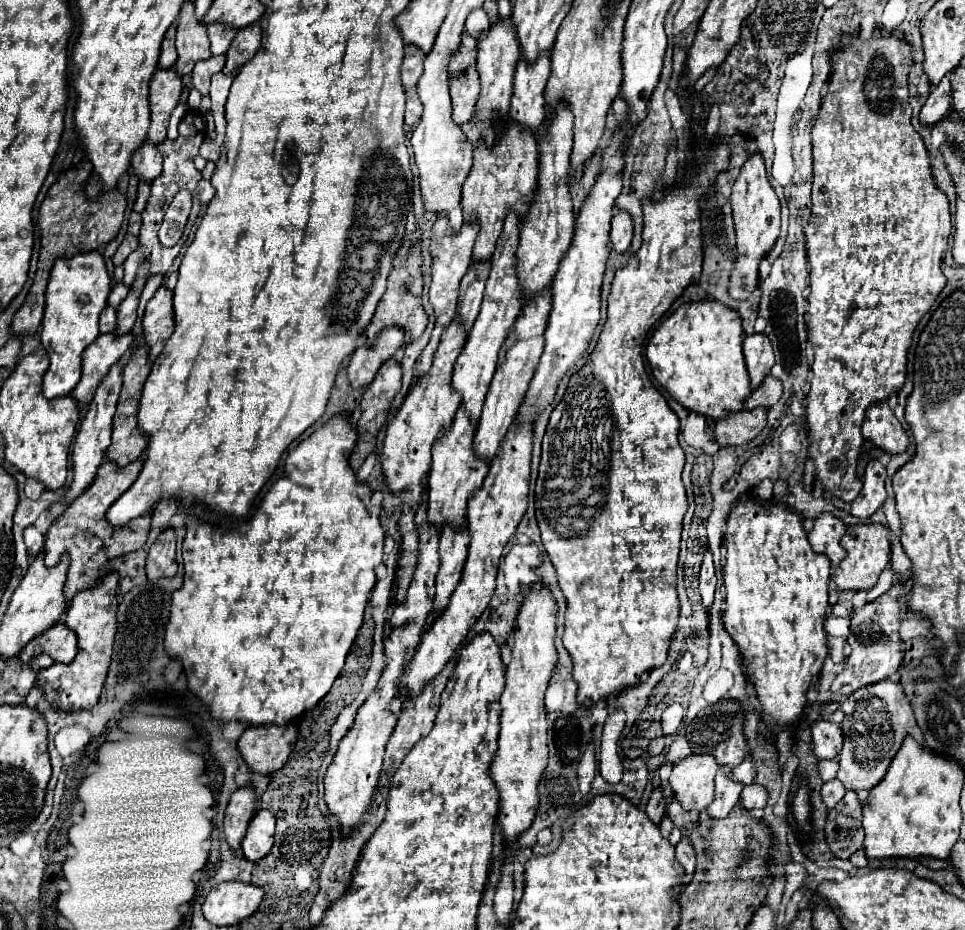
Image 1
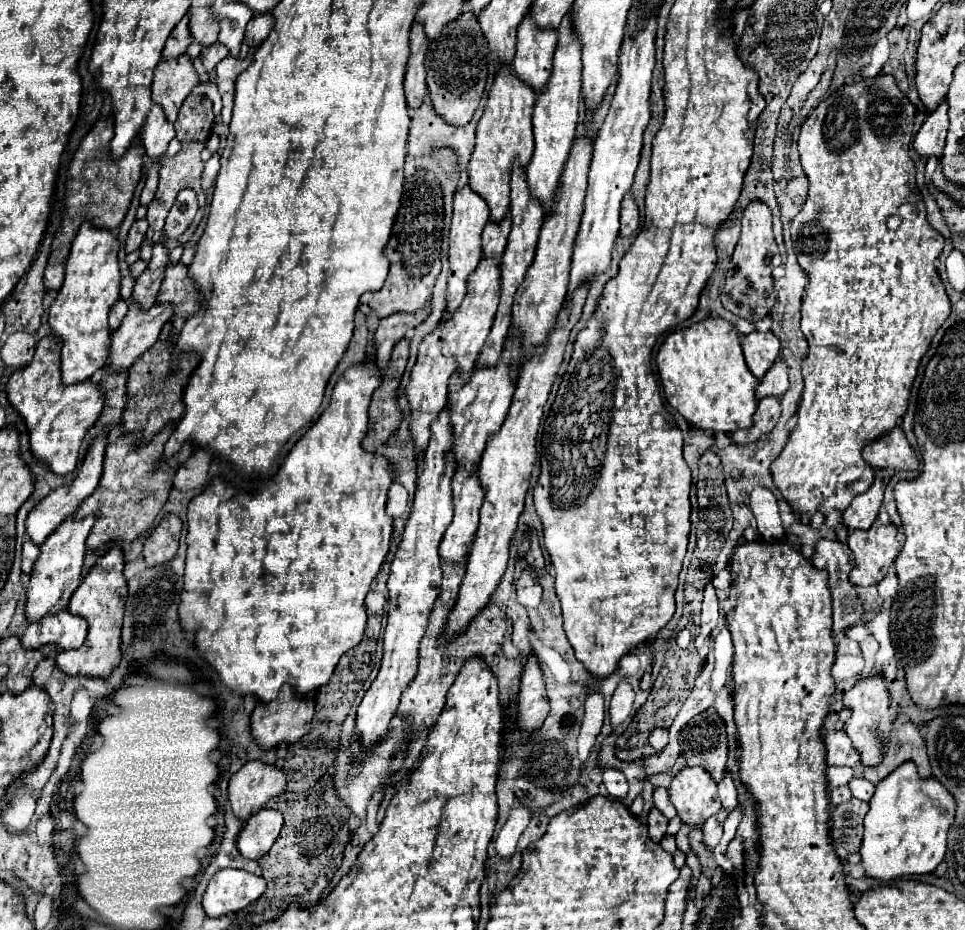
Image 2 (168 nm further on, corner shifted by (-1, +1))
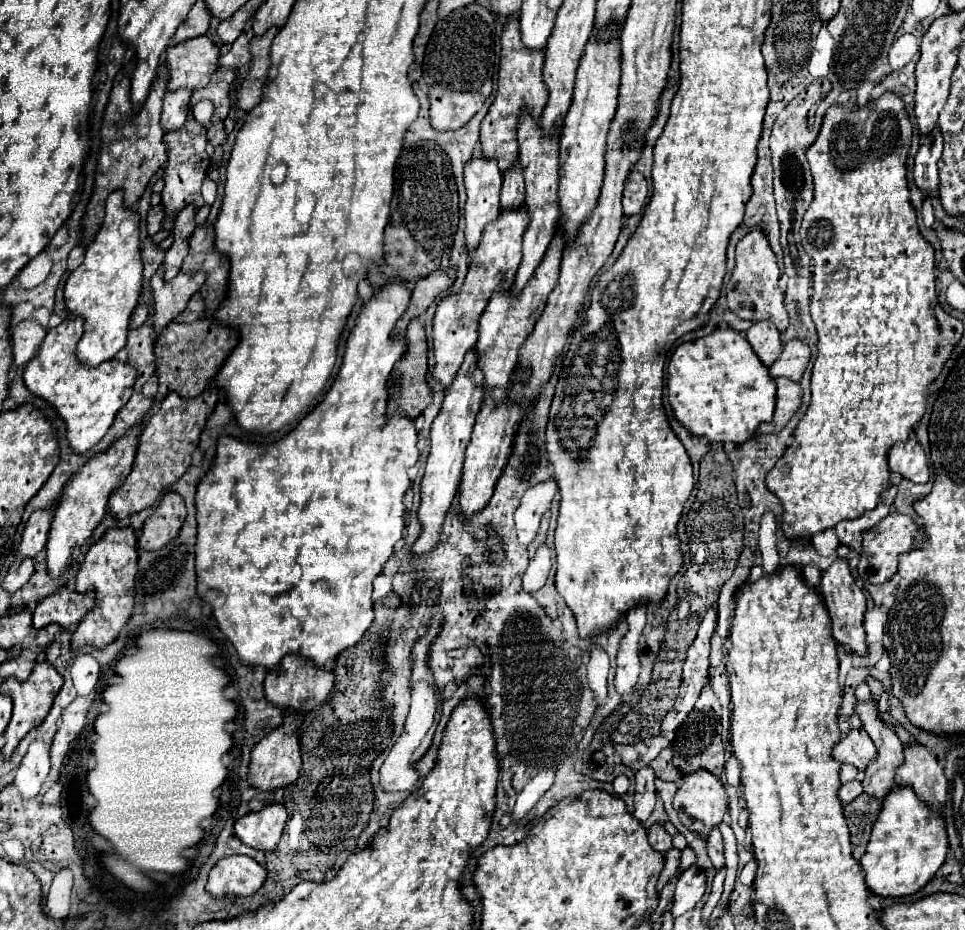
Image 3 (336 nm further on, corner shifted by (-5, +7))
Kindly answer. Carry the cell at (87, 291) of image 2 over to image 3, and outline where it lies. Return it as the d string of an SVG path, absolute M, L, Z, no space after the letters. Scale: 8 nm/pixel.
M115 190L105 204L105 222L89 244L85 262L69 274L65 282L65 300L71 314L85 318L85 332L77 346L77 356L87 366L97 366L113 360L125 346L129 332L129 318L141 298L143 290L143 262L139 216L131 208L123 208L123 190Z

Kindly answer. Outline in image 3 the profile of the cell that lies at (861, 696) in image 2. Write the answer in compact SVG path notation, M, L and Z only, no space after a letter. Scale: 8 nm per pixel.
M873 700L859 702L855 710L857 710L857 716L863 720L865 732L871 736L871 740L875 742L875 746L879 750L877 758L865 770L863 788L867 794L871 794L879 802L883 802L883 798L893 788L899 786L895 780L895 768L899 768L899 764L903 764L903 744L897 738L897 734L891 732L881 722Z

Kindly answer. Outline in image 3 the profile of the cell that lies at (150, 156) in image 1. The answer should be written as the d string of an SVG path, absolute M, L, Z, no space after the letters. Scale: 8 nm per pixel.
M167 92L163 98L161 126L165 130L179 130L189 114L191 92Z

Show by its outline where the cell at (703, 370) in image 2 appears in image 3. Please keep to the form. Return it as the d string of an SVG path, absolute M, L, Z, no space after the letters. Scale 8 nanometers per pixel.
M717 328L707 338L681 344L667 366L667 396L673 416L693 434L709 442L743 444L761 422L771 422L777 384L769 368L753 354L745 336Z

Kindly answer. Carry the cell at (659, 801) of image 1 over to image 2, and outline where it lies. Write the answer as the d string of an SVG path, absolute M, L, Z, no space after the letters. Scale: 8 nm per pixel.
M651 808L649 816L647 816L647 826L649 826L649 836L655 840L655 842L661 842L665 830L667 830L667 818L661 814L659 808Z

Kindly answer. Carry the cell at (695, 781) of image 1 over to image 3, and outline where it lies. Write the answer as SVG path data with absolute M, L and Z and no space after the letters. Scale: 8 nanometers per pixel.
M697 770L693 774L683 776L683 780L679 782L679 790L675 794L673 808L677 810L679 820L687 830L699 834L701 838L707 838L711 828L719 826L723 822L723 818L725 818L727 794L725 794L725 788L723 788L723 784L721 784L721 780L717 776L713 776L707 770Z

